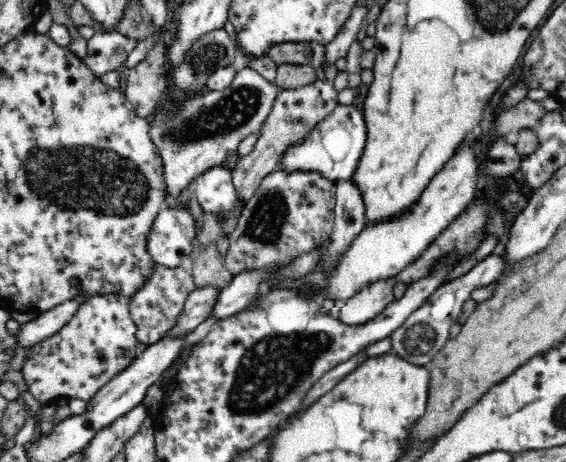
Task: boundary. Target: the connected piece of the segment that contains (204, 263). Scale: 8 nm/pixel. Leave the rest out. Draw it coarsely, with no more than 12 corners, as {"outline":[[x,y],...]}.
{"outline":[[193,240],[189,263],[196,289],[221,291],[234,276],[215,244]]}

